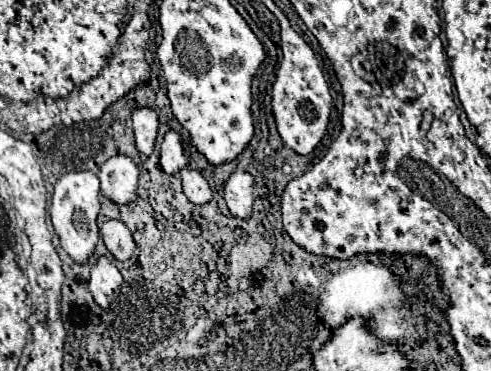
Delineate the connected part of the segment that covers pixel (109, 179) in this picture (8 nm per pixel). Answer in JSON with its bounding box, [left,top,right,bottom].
[99,156,139,204]

